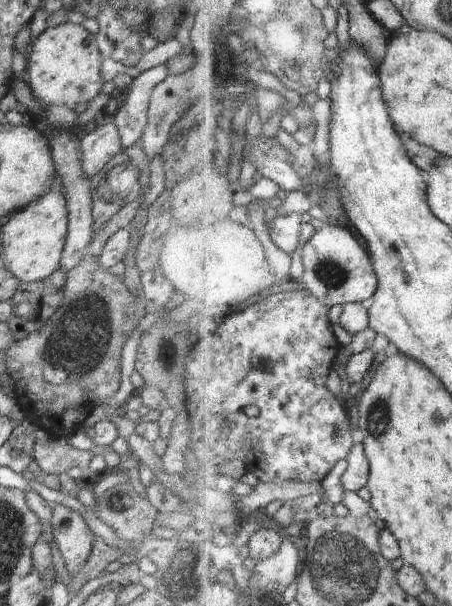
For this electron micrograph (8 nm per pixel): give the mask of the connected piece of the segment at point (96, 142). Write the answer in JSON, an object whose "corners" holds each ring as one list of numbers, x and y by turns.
{"corners":[[107,123,87,133,79,144,80,167,90,179,103,169,111,158,123,151,115,124]]}

